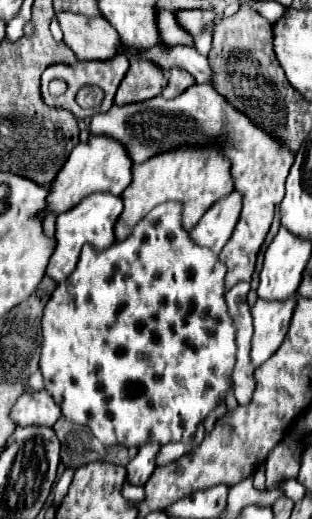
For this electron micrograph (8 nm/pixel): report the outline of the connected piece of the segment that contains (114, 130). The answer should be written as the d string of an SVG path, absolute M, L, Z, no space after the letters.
M193 85L193 87L185 89L185 93L181 93L179 97L175 97L171 101L167 101L159 95L149 101L143 101L143 103L131 103L131 105L123 105L123 107L113 105L107 113L97 113L91 117L89 131L95 135L109 135L109 137L121 141L127 147L133 163L143 163L157 153L163 153L163 151L169 151L169 149L175 149L175 147L187 145L187 143L189 145L205 145L205 143L219 141L221 149L225 151L225 155L231 161L231 175L233 175L235 189L243 193L243 211L241 211L239 223L235 227L235 233L231 235L231 239L227 241L223 251L219 253L221 261L225 261L225 265L227 265L225 285L227 285L227 289L231 289L239 281L251 281L251 275L255 269L255 259L257 259L261 243L265 241L265 235L271 227L275 207L283 201L283 195L285 195L285 177L289 175L289 167L293 165L293 151L289 151L289 147L285 147L281 141L273 139L263 129L259 129L245 113L241 113L229 101L225 101L225 97L221 97L211 85Z

